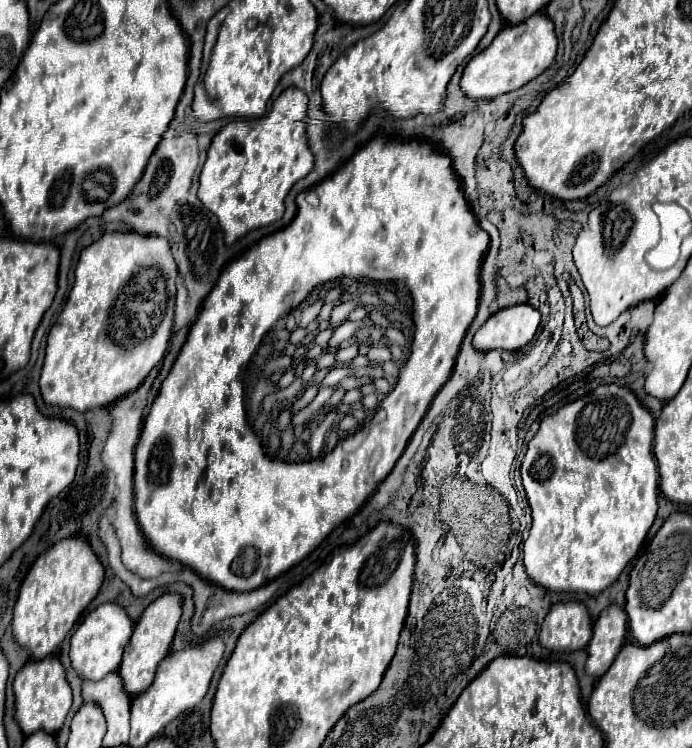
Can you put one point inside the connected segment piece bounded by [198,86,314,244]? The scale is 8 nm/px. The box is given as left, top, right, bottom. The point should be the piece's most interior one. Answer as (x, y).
(252, 164)

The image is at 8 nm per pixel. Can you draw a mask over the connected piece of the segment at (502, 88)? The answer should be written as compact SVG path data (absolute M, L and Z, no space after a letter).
M538 12L520 24L506 26L482 54L468 62L460 82L462 92L474 100L490 100L500 94L514 92L548 70L554 64L556 50L558 38L554 32L554 22L544 12Z

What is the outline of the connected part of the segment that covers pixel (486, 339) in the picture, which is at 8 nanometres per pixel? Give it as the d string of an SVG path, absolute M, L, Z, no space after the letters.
M516 304L514 308L498 310L474 334L474 348L480 352L508 350L516 352L530 344L540 324L540 312L530 304Z

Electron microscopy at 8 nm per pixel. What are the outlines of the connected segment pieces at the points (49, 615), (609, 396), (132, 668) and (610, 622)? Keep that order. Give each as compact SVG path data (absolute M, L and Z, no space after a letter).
M70 536L50 546L44 554L36 558L20 586L12 620L16 642L28 648L32 658L36 660L50 656L54 650L58 650L66 634L88 608L88 604L98 596L102 580L104 566L84 538Z
M608 384L608 386L598 386L590 394L578 398L576 402L570 402L562 406L556 414L546 416L540 422L540 428L536 436L530 440L524 462L522 462L522 486L526 490L526 498L532 508L532 528L530 536L524 542L524 566L528 576L554 592L586 592L590 596L598 596L602 590L606 590L610 584L616 582L616 578L622 574L626 564L636 556L640 544L644 542L656 510L658 510L658 464L652 454L652 438L654 438L654 418L650 412L642 406L642 402L634 396L634 392L628 386L618 386L618 384Z
M168 592L160 598L156 598L142 612L142 616L134 628L134 636L130 638L130 648L126 648L126 656L120 664L120 670L122 670L120 676L122 676L124 688L130 696L144 692L152 684L154 672L156 672L160 660L170 652L170 644L172 644L180 616L182 616L182 598L178 592Z
M612 604L604 608L594 622L594 636L588 644L588 660L586 672L594 678L600 678L610 664L616 660L628 632L628 616L626 612Z

